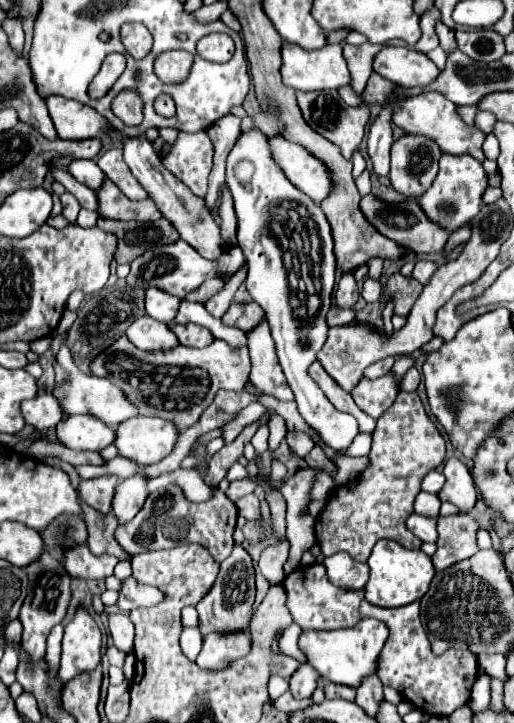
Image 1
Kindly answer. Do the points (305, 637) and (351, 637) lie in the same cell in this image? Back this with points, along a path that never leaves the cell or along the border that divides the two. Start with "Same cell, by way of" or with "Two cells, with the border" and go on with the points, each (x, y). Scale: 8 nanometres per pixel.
Same cell, by way of (326, 648)

